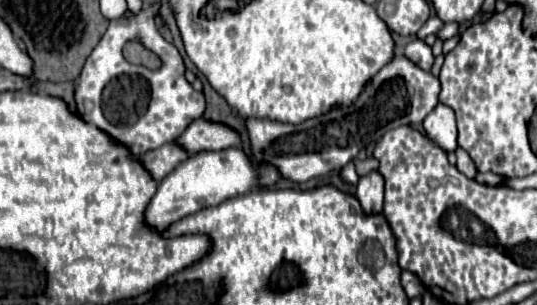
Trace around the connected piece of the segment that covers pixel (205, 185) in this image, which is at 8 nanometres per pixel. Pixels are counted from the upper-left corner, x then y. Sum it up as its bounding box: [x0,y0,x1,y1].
[145,147,279,229]

